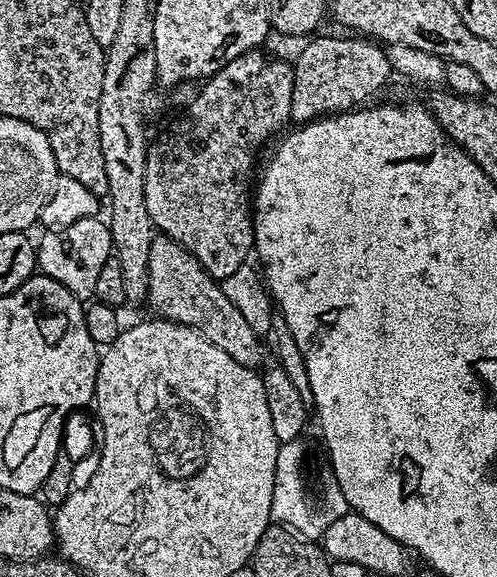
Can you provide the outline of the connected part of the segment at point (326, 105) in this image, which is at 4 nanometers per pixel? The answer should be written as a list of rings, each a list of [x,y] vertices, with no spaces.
[[[318,36],[303,44],[306,45],[292,63],[292,100],[289,115],[296,125],[305,125],[306,122],[332,117],[334,114],[348,113],[364,105],[364,101],[379,91],[393,74],[385,51],[378,43],[355,36]]]

